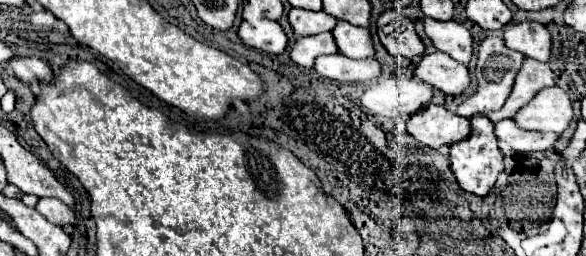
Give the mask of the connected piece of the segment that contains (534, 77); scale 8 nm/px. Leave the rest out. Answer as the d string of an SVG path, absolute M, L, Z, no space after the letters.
M526 58L516 74L514 88L512 88L512 94L508 96L506 104L496 112L488 112L486 116L492 122L512 118L524 104L528 104L540 90L544 90L548 86L554 86L554 74L552 74L550 66L544 62Z

